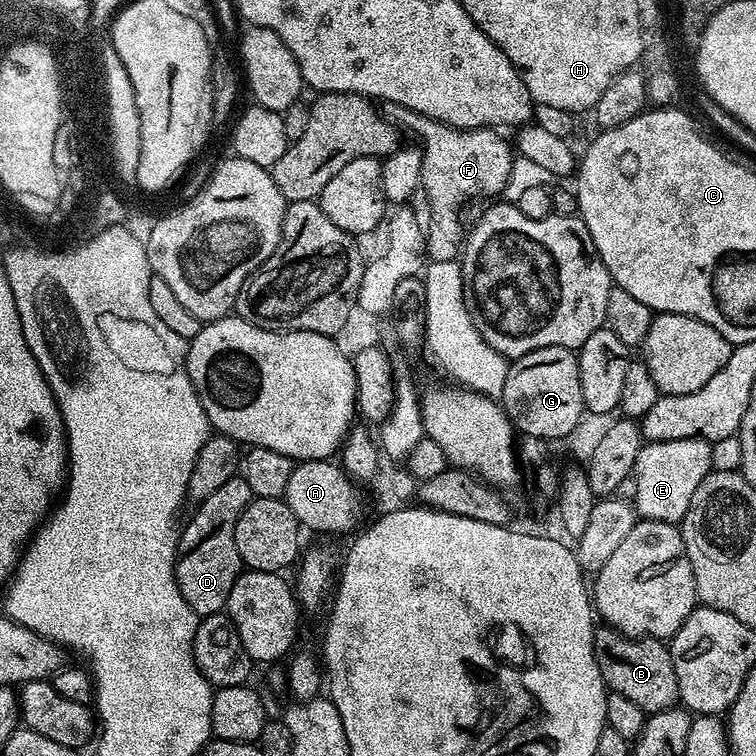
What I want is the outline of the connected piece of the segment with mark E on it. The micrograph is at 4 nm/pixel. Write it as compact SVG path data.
M682 438L657 444L645 443L634 469L634 507L637 513L646 520L665 520L668 524L676 524L683 520L690 498L694 498L694 490L698 490L702 478L706 478L711 471L712 445L707 440Z

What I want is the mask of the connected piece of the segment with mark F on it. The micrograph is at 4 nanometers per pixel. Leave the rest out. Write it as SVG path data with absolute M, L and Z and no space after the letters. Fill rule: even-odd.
M383 103L382 115L385 120L397 128L409 126L409 128L420 134L422 143L422 174L420 175L420 186L423 196L428 200L430 210L430 224L425 227L425 255L431 261L452 261L459 257L462 250L464 229L460 226L458 212L468 201L478 196L500 195L507 189L509 176L512 173L513 162L516 159L511 143L508 143L497 133L497 129L491 128L454 128L440 120L430 119L426 115L419 115L402 106L400 103Z

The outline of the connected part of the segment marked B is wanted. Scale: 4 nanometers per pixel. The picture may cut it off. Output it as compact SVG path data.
M607 626L597 627L592 637L598 670L611 691L630 698L630 702L635 702L637 706L642 706L645 714L661 712L677 703L680 694L678 678L674 674L672 653L665 641L653 640L651 636L623 636L615 628Z

